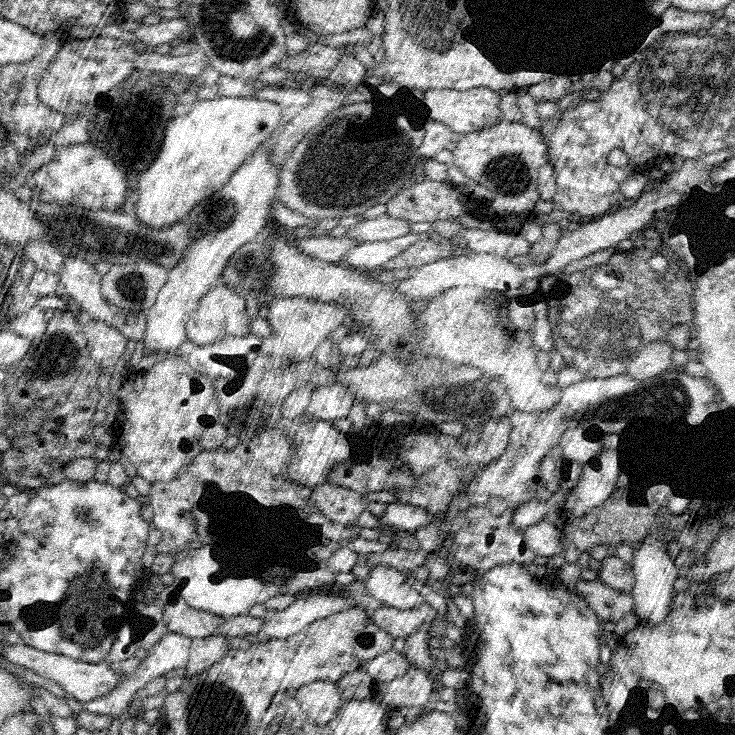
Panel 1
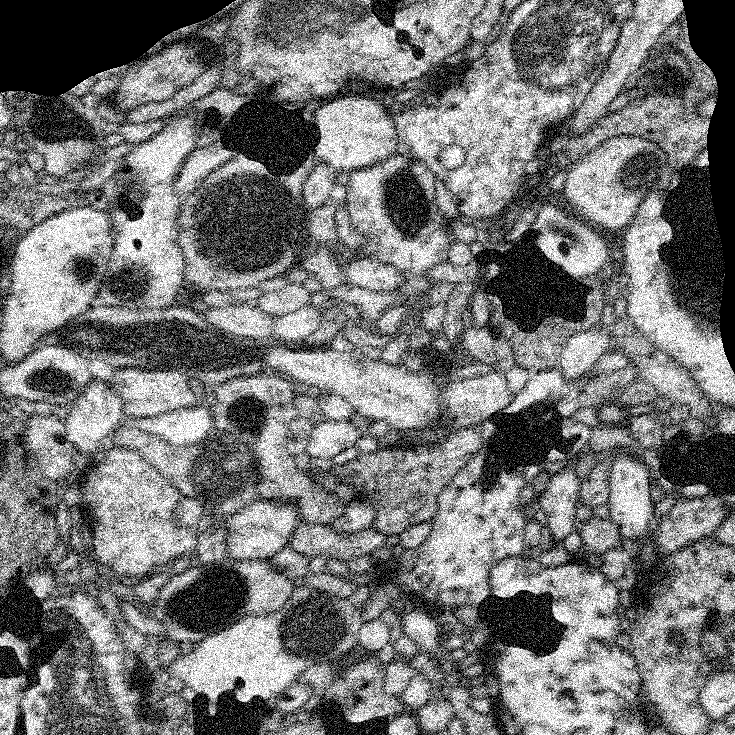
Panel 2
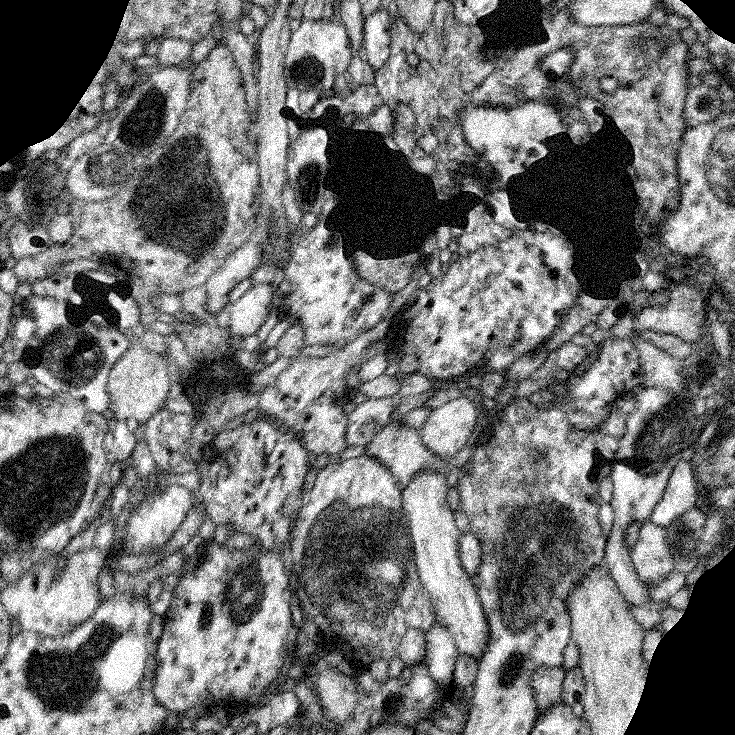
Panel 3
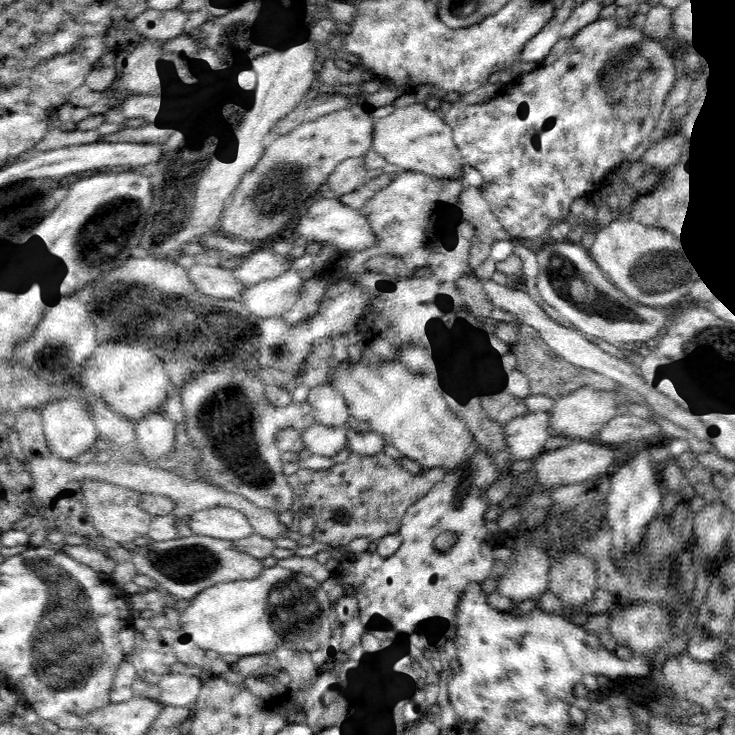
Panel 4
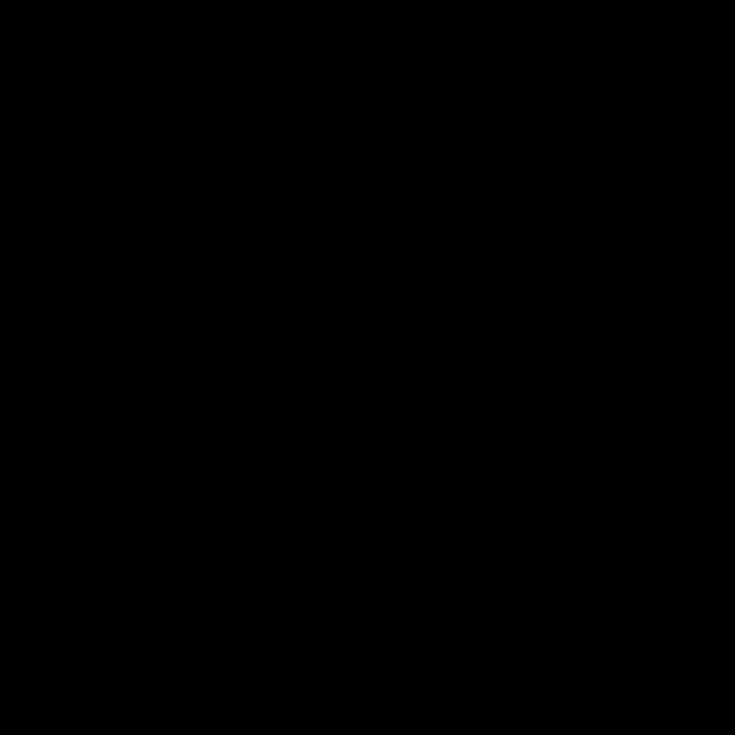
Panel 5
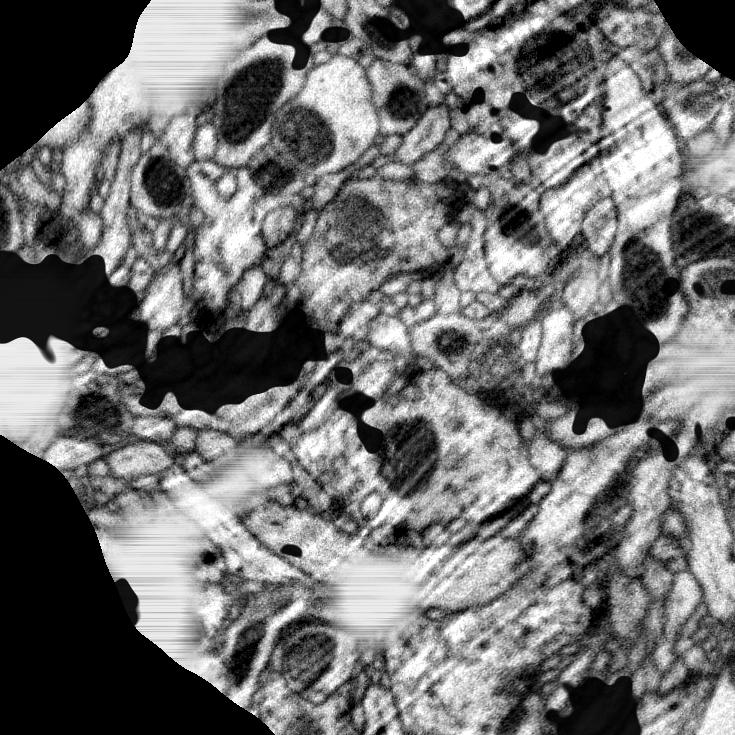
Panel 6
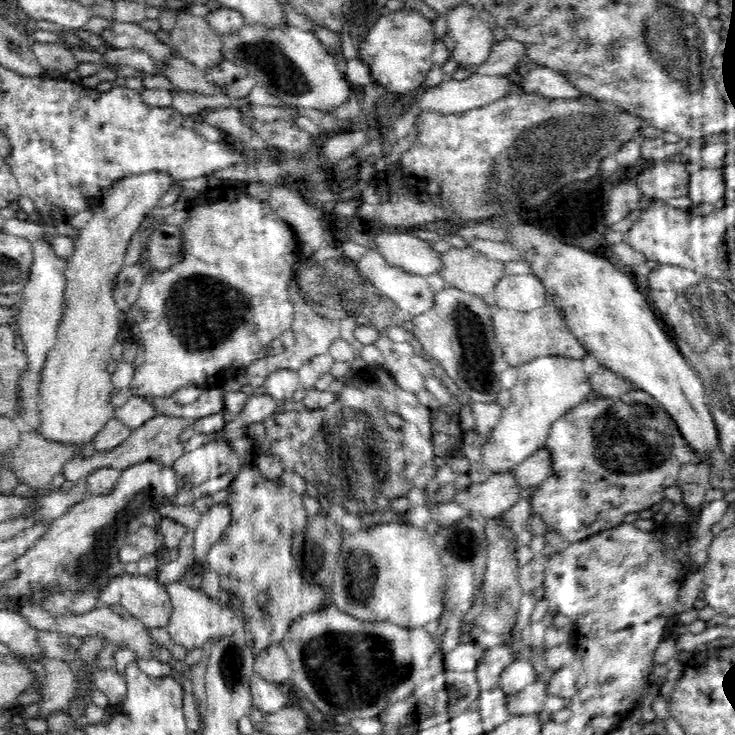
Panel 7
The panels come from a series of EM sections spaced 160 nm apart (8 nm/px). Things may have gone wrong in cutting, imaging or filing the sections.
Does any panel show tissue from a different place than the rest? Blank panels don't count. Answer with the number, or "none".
3

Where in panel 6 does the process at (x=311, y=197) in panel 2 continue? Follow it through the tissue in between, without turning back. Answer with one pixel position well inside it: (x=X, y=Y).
(x=545, y=455)

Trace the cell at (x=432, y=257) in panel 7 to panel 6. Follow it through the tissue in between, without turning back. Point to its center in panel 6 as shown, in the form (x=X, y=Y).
(x=554, y=351)

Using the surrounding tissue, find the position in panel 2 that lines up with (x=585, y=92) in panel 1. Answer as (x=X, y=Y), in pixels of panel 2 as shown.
(x=456, y=85)

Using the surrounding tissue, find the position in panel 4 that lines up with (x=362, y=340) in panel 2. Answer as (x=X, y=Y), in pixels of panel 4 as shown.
(x=354, y=322)

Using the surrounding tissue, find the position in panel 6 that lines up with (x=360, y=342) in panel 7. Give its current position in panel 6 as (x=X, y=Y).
(x=466, y=305)

